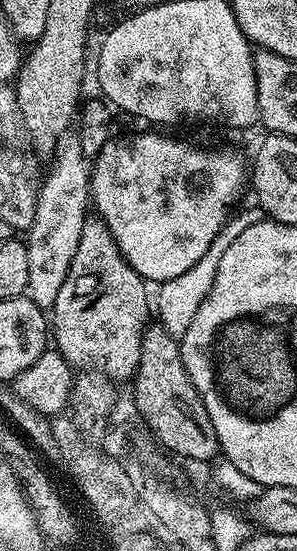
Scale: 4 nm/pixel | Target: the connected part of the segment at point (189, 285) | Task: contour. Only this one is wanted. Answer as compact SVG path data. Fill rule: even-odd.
M250 204L246 210L240 210L236 211L235 216L230 217L219 236L211 240L211 248L207 248L207 252L203 252L203 256L199 256L199 260L195 260L195 264L191 264L191 268L183 272L183 276L175 276L156 287L155 318L172 338L179 340L187 332L187 328L191 328L191 320L195 320L199 304L207 300L207 292L211 292L211 284L215 284L215 272L219 272L219 260L223 260L223 252L227 252L227 248L231 248L231 244L235 244L235 240L239 240L239 236L247 232L247 228L266 221L263 208L259 205Z

